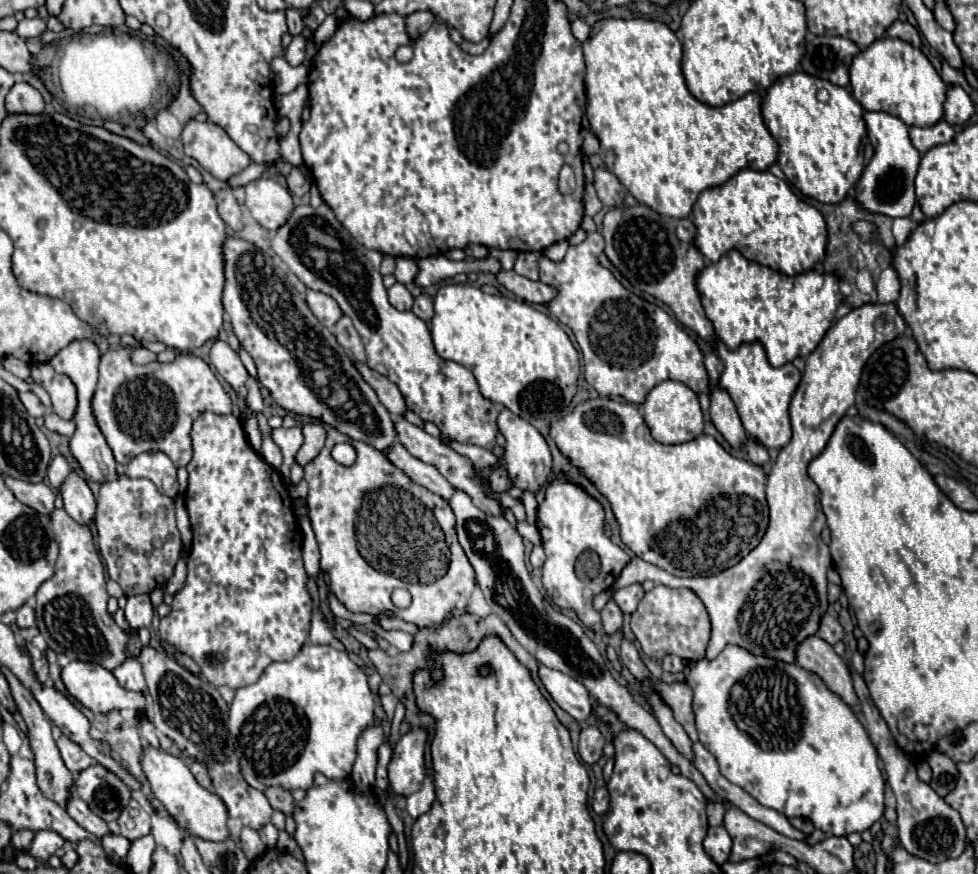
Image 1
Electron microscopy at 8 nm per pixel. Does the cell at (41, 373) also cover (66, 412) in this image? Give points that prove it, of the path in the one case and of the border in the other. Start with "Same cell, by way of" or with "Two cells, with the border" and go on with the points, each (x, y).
Same cell, by way of (54, 391)

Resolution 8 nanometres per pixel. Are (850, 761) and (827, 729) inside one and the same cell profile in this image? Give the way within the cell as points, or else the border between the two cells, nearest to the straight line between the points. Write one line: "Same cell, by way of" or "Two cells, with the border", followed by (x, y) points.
Same cell, by way of (842, 746)

